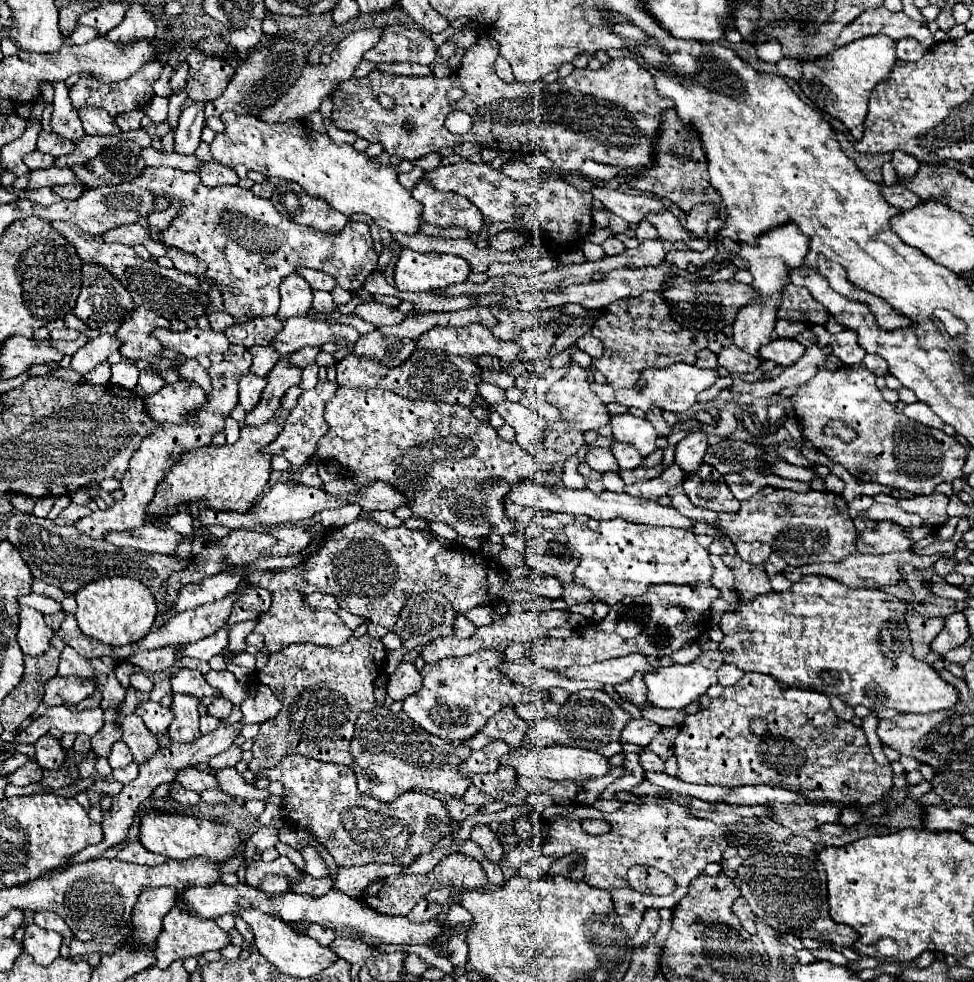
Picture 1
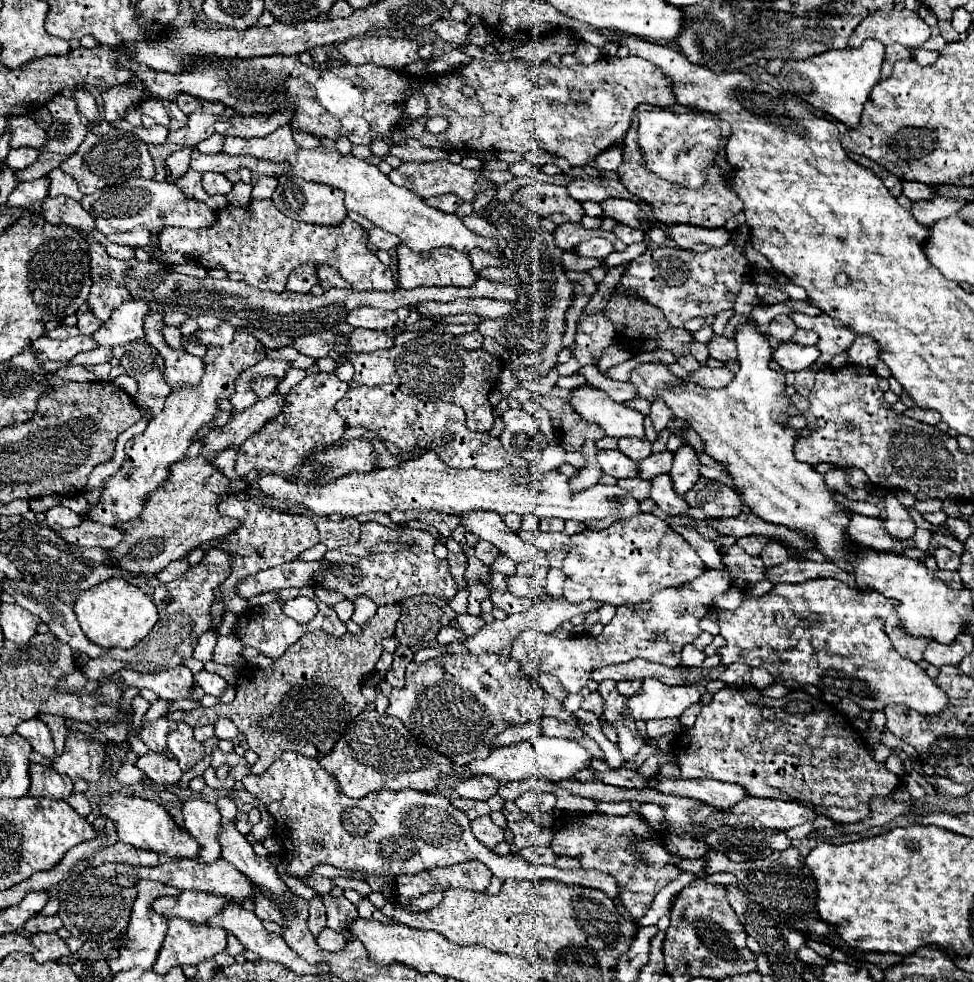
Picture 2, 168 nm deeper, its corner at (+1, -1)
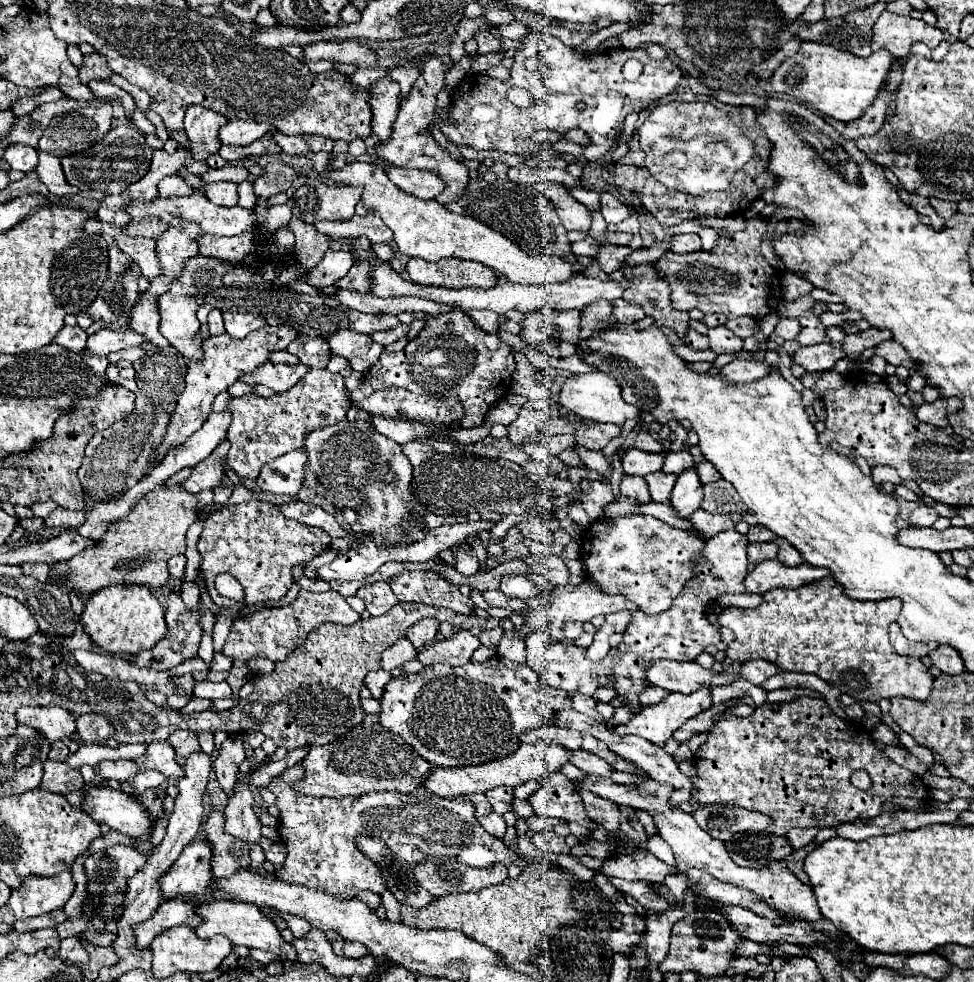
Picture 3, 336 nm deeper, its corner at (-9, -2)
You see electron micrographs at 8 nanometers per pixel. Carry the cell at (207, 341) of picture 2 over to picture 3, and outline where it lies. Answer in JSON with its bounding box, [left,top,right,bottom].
[223,310,267,338]

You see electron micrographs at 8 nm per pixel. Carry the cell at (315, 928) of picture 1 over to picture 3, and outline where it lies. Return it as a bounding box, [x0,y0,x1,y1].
[343,942,369,958]

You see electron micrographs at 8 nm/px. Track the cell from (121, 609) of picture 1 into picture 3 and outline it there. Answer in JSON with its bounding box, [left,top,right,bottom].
[81,586,167,654]

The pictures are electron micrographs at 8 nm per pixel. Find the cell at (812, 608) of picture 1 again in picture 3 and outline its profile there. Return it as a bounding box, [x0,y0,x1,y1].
[719,578,933,702]

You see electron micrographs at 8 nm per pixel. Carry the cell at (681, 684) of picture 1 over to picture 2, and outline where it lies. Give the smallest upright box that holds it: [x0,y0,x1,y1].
[627,679,705,719]

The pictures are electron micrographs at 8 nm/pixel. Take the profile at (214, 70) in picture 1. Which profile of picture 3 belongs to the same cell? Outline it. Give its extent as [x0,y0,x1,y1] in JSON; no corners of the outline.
[185,106,227,162]

